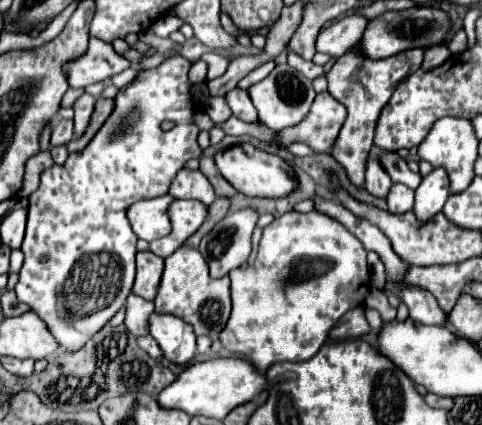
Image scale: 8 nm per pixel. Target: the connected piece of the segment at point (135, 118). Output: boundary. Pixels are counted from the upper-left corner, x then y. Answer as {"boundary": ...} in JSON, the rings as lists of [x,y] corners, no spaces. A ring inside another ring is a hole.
{"boundary":[[[172,56],[158,68],[140,72],[132,84],[118,92],[112,116],[104,122],[92,142],[82,152],[70,154],[66,164],[54,164],[44,170],[40,174],[38,190],[28,198],[28,224],[22,242],[24,264],[16,284],[16,296],[48,324],[48,330],[64,352],[80,350],[124,306],[126,296],[132,290],[138,238],[126,218],[128,206],[132,206],[132,202],[168,194],[178,170],[184,168],[190,158],[200,158],[202,154],[202,148],[196,142],[198,128],[192,122],[194,104],[188,94],[188,68],[190,62],[186,58]],[[166,120],[176,126],[172,130],[162,130],[162,122]]]}

